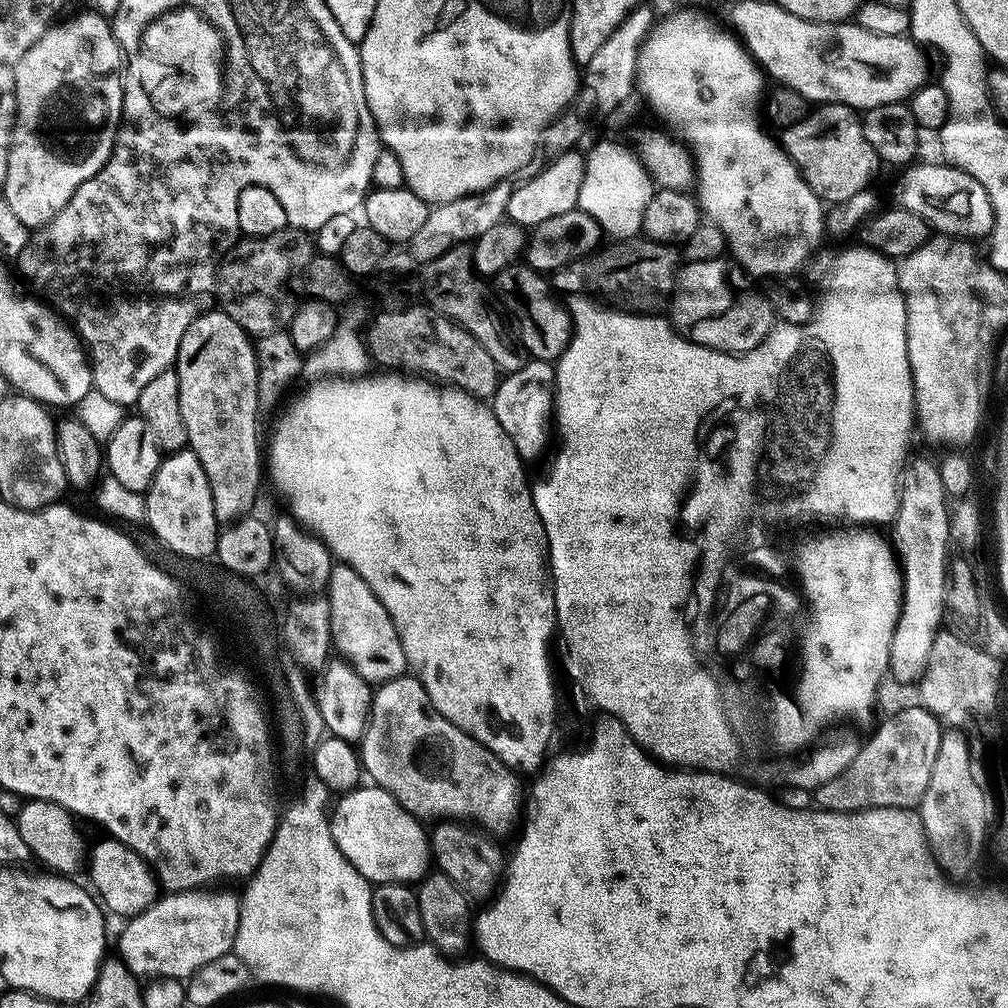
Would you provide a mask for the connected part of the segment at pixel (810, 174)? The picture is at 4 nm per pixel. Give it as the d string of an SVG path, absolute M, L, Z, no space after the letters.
M822 104L779 135L784 153L795 162L810 190L814 190L825 205L846 202L846 198L854 198L854 194L869 187L867 184L876 172L878 157L874 146L866 142L864 121L857 109L845 104Z

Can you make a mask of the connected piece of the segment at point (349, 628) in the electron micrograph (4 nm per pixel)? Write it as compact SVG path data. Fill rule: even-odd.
M333 563L326 595L330 602L330 626L335 651L341 652L337 653L352 665L358 675L369 682L383 682L405 675L408 659L406 650L402 650L398 630L386 606L378 602L374 590L370 590L362 574L354 571L349 564Z

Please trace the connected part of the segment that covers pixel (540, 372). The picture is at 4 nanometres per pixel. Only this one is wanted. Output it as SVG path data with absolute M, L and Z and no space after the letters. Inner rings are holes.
M525 359L524 365L518 370L507 373L501 379L496 392L490 398L490 407L498 418L502 430L516 443L516 448L522 454L528 454L544 444L544 427L549 427L550 417L554 412L554 393L556 391L556 370L547 360Z

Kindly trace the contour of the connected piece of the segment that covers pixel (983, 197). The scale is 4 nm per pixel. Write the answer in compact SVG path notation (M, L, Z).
M913 162L903 169L896 184L895 203L922 218L929 229L957 238L987 237L992 231L994 210L982 182L947 162Z

